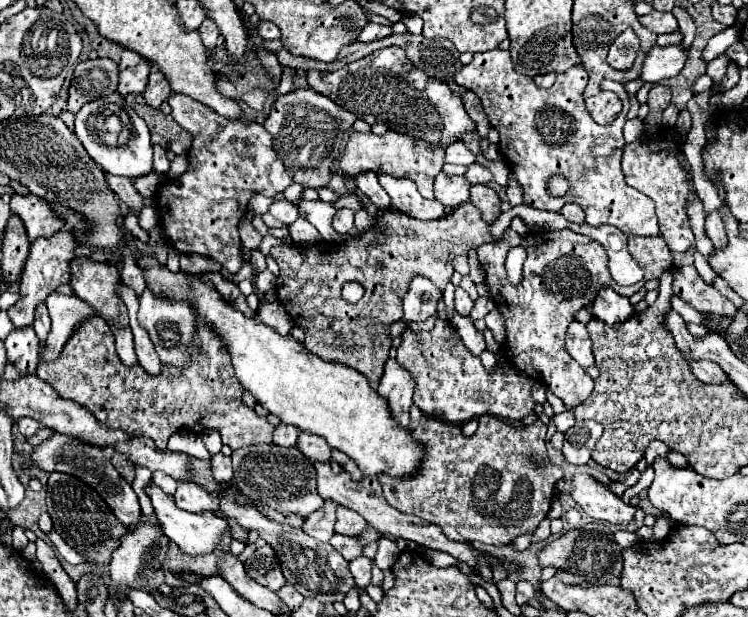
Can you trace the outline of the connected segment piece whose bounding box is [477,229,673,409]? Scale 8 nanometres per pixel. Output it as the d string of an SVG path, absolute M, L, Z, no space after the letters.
M507 229L503 241L477 247L479 261L483 263L483 269L487 273L485 283L489 287L489 295L497 303L505 319L505 357L517 369L525 371L535 381L547 385L565 403L567 409L575 409L593 391L593 379L583 371L583 367L577 361L571 359L571 355L563 347L563 335L569 323L575 319L575 313L581 307L593 303L597 289L603 285L609 285L629 297L635 291L639 291L647 281L659 279L661 273L671 269L673 265L671 251L661 237L629 237L629 253L645 271L645 279L633 287L619 287L609 275L605 249L591 237L577 235L571 229L529 233L525 237L525 241L529 241L525 275L521 279L521 285L511 285L505 271L505 257L511 249L511 241L523 239L519 237L519 233Z

